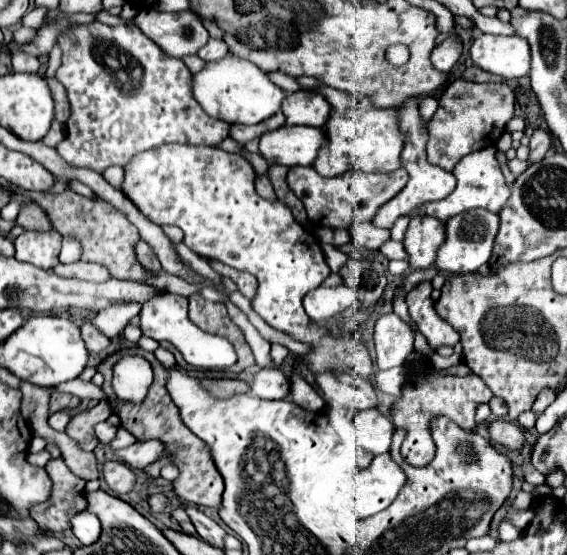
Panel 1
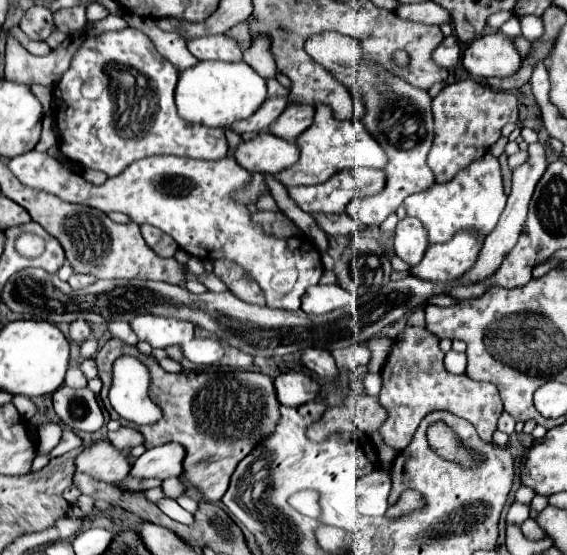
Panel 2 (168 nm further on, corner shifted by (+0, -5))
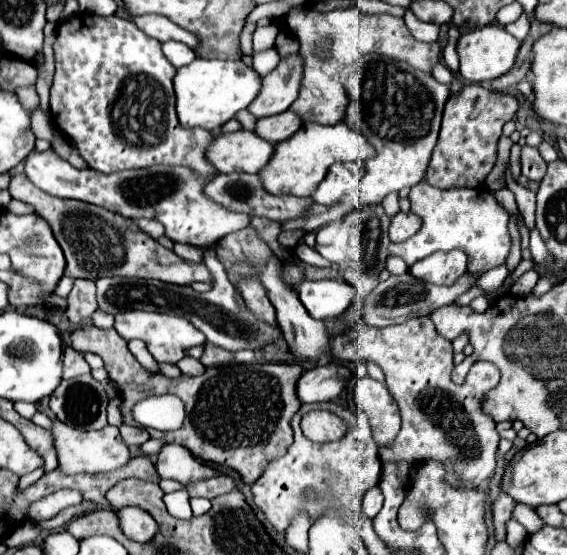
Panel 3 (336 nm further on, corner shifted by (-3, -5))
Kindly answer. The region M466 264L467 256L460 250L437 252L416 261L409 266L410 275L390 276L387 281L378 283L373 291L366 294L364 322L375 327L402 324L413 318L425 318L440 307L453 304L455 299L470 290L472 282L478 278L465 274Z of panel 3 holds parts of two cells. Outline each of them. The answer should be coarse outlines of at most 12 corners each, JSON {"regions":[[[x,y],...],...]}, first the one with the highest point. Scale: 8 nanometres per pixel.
{"regions":[[[463,251],[437,252],[409,266],[410,275],[437,286],[465,275]],[[390,276],[366,294],[363,320],[386,327],[453,304],[477,276],[437,286]]]}

